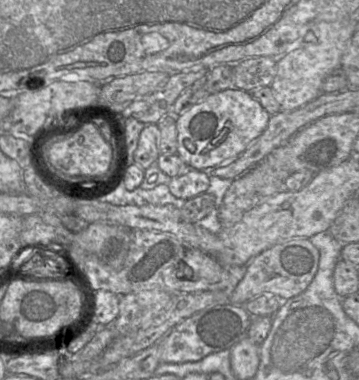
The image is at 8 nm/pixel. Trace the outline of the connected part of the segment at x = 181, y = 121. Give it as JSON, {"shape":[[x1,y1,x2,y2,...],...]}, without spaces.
{"shape":[[230,88,225,91,218,93,209,94,204,100,197,103,190,109,176,116,176,127,177,127,177,154,180,158,192,169,206,171,209,175,212,172,212,169,228,162,242,154,266,129,271,115,263,108,263,106,252,96,250,92,243,91,237,88]]}

